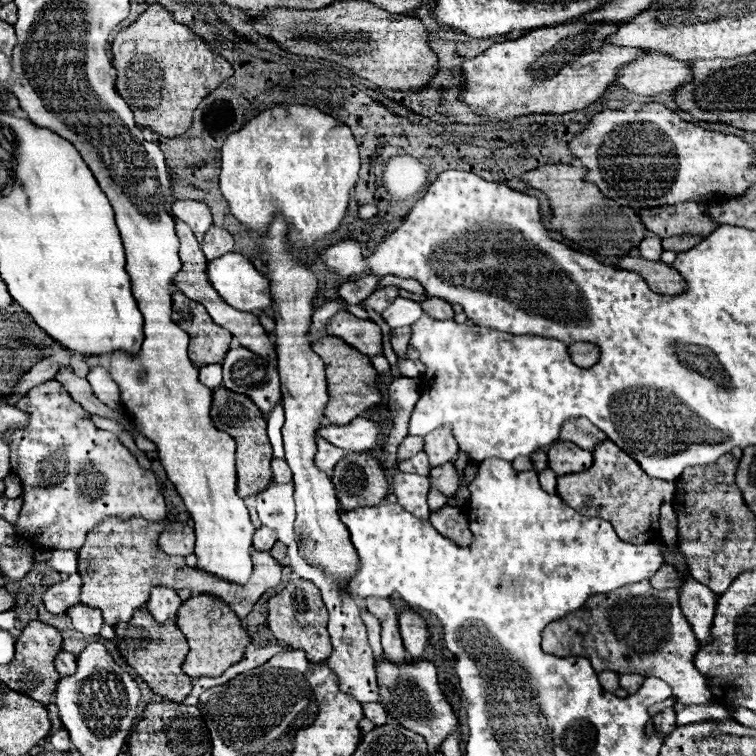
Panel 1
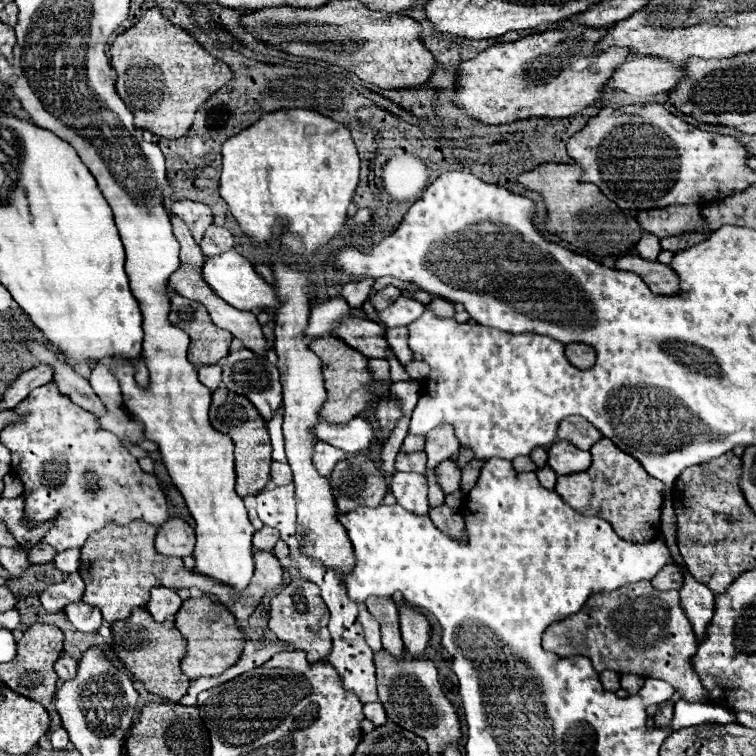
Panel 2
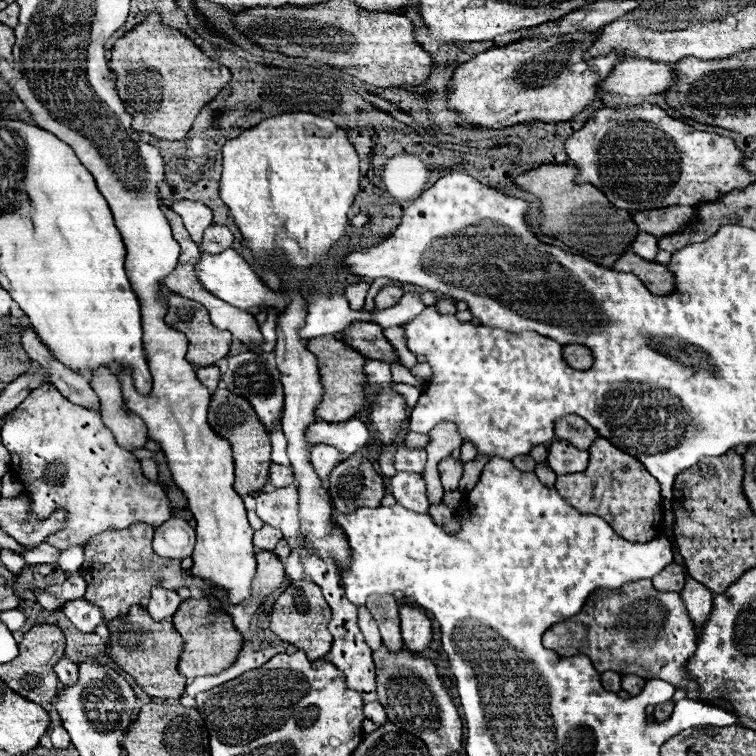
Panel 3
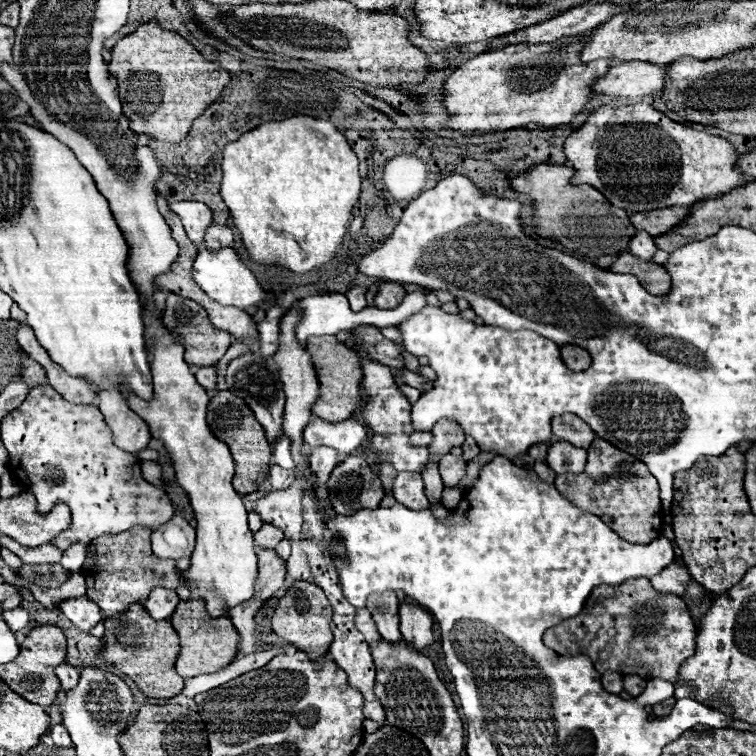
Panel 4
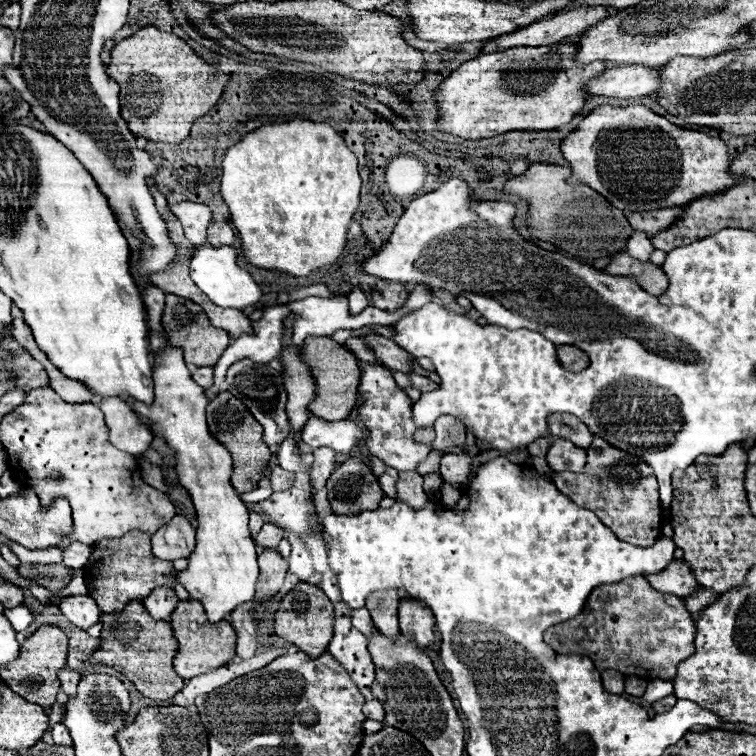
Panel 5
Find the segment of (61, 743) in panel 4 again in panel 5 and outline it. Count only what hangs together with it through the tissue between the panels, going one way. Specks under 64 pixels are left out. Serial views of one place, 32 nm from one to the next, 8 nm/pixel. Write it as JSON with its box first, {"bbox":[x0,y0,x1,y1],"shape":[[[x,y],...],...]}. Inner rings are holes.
{"bbox":[52,724,72,746],"shape":[[[54,724],[52,726],[52,738],[54,738],[56,746],[72,746],[70,734],[68,734],[68,730],[66,730],[64,724]]]}

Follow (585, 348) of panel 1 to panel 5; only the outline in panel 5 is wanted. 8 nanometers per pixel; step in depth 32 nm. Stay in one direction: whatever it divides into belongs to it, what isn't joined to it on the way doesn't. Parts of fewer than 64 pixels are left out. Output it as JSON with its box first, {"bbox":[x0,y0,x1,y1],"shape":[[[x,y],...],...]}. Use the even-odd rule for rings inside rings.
{"bbox":[558,346,590,372],"shape":[[[558,346],[558,360],[570,372],[580,372],[590,364],[588,354],[576,346]]]}

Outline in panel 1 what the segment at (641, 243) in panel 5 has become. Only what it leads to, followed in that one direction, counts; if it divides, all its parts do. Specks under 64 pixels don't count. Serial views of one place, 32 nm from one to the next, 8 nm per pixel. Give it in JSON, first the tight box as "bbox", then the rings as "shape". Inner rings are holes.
{"bbox":[640,234,664,262],"shape":[[[648,234],[646,240],[642,240],[642,244],[640,244],[640,254],[642,254],[642,258],[646,258],[646,260],[656,262],[656,260],[660,260],[662,252],[664,252],[664,250],[662,250],[662,238],[660,238],[660,236]]]}

